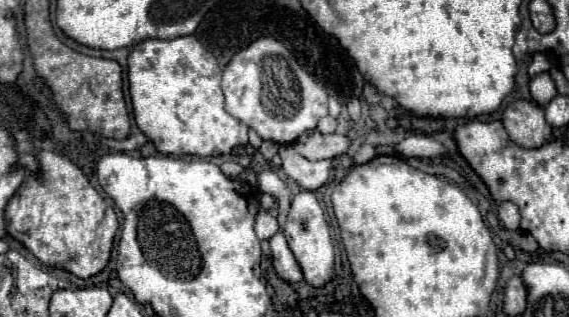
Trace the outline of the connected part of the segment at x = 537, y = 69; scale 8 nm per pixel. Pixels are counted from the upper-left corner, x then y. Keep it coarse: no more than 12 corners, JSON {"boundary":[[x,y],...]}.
{"boundary":[[534,55],[528,73],[530,77],[548,71],[550,61],[546,55]]}

